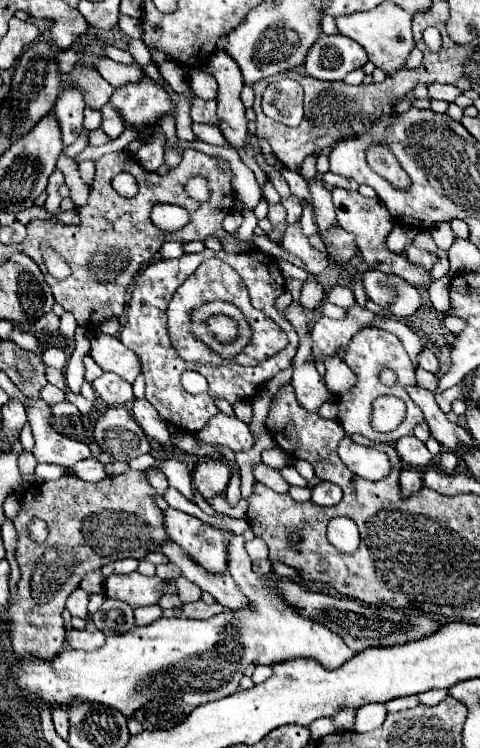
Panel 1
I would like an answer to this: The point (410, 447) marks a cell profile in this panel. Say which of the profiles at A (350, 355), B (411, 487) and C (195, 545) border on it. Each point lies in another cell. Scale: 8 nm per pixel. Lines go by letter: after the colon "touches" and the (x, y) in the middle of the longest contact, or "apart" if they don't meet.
A: touches (403, 436)
B: touches (413, 468)
C: apart

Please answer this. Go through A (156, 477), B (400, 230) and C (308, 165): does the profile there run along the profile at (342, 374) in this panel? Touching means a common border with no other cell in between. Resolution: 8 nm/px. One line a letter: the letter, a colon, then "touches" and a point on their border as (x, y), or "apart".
A: apart
B: apart
C: apart

